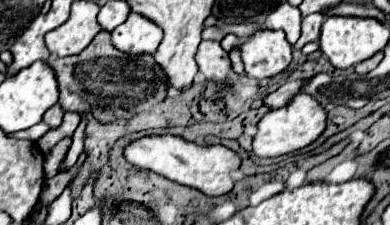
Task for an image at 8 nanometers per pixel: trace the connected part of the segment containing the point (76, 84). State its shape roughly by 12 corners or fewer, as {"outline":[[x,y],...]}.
{"outline":[[100,31],[80,55],[50,57],[62,111],[100,123],[168,97],[154,53],[128,55]]}

